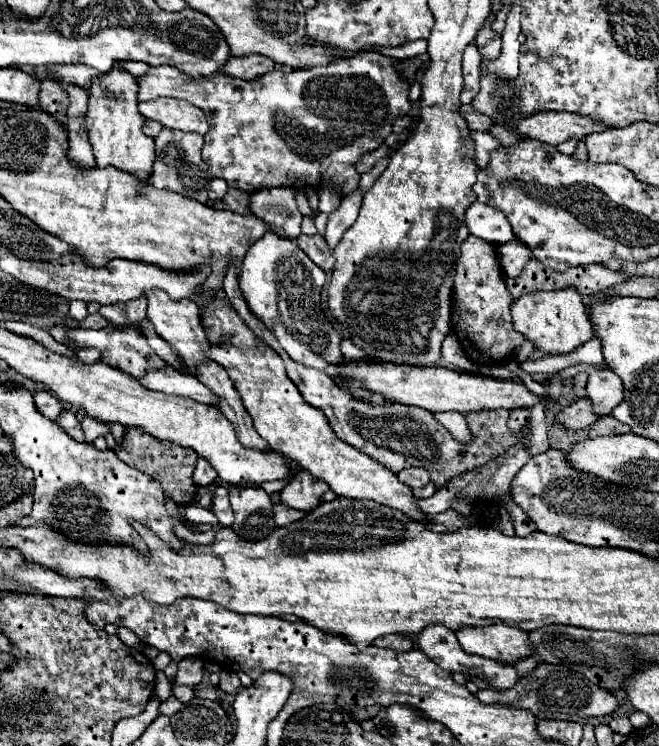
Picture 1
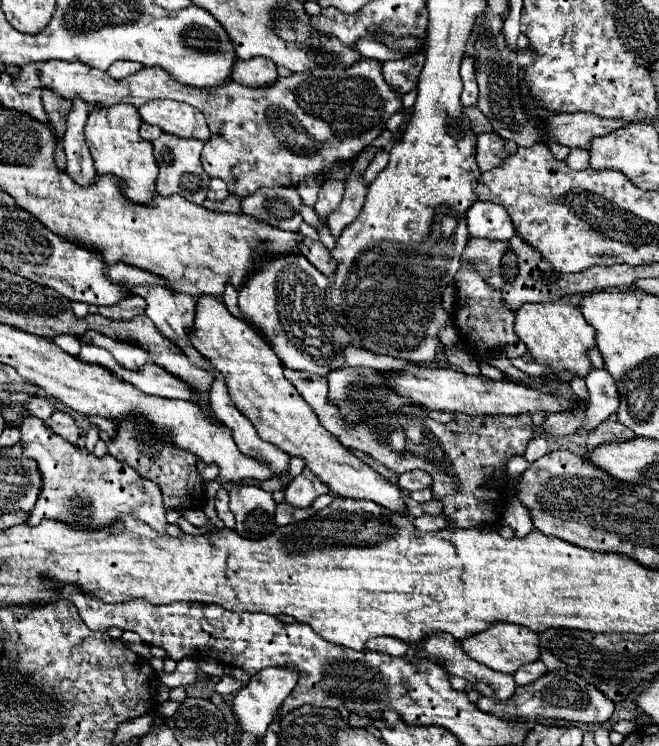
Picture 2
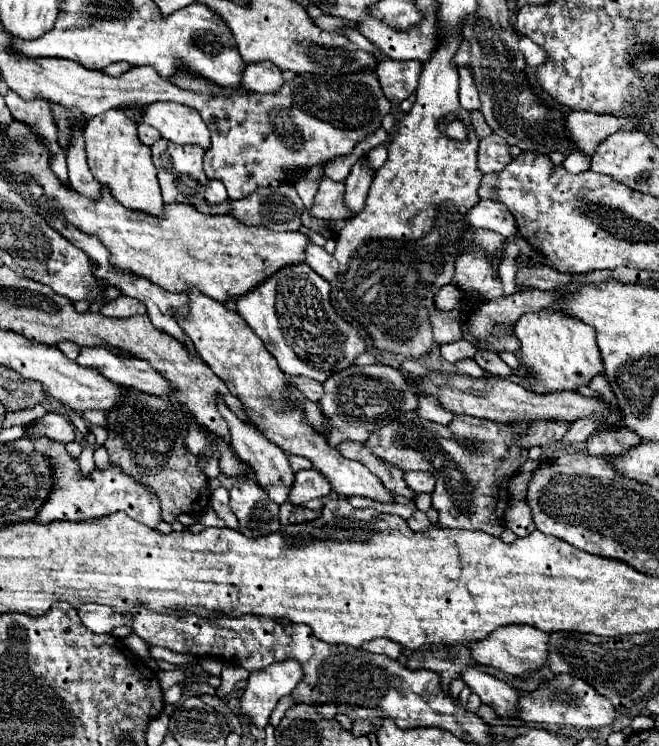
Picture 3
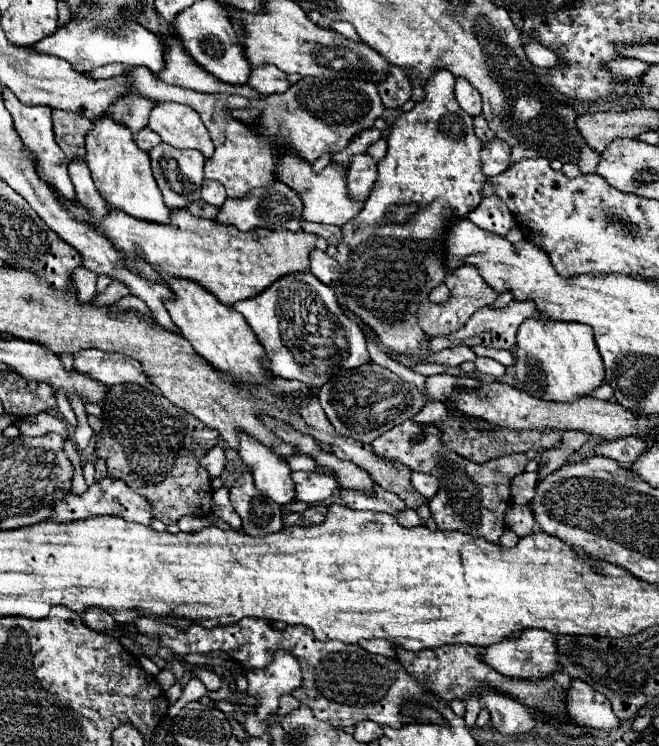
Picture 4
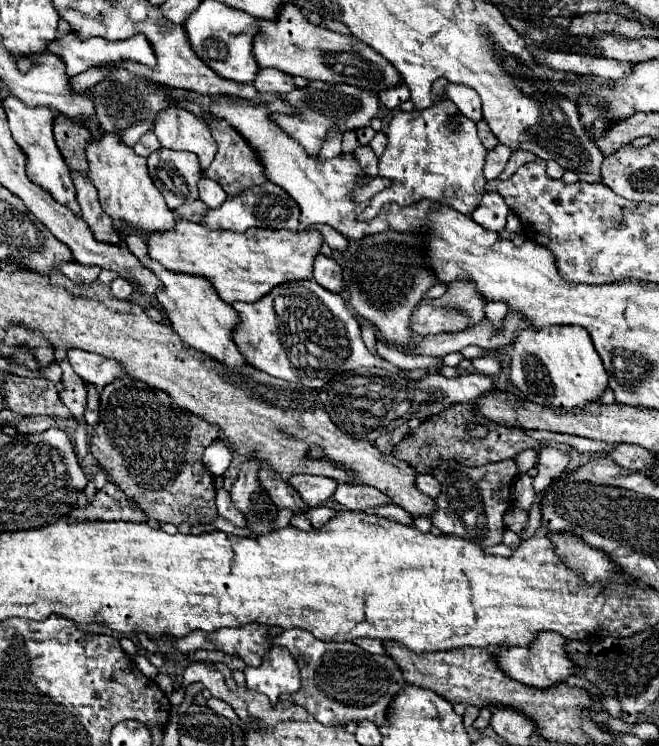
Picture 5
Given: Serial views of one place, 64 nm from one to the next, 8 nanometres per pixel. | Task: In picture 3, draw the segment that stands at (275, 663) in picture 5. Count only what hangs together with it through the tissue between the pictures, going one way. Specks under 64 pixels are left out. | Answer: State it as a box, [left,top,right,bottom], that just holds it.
[238,660,302,730]

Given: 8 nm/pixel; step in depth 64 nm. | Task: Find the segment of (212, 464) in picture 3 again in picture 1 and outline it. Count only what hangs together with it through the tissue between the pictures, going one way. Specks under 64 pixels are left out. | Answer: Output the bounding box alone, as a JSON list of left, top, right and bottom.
[194,458,216,486]

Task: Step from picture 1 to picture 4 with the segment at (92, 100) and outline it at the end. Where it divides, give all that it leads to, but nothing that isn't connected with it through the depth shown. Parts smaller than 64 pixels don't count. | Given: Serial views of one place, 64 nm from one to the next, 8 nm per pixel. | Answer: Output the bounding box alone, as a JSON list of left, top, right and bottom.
[86,116,170,222]

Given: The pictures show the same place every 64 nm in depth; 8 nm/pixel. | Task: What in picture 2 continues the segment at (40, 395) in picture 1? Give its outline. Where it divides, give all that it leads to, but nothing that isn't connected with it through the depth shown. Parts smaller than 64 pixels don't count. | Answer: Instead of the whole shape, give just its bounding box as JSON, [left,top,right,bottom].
[28,396,56,420]

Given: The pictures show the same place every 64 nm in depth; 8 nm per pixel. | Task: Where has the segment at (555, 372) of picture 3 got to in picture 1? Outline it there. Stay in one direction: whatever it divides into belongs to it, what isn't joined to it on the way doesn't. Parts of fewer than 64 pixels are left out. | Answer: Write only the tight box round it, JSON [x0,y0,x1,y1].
[510,286,594,354]

